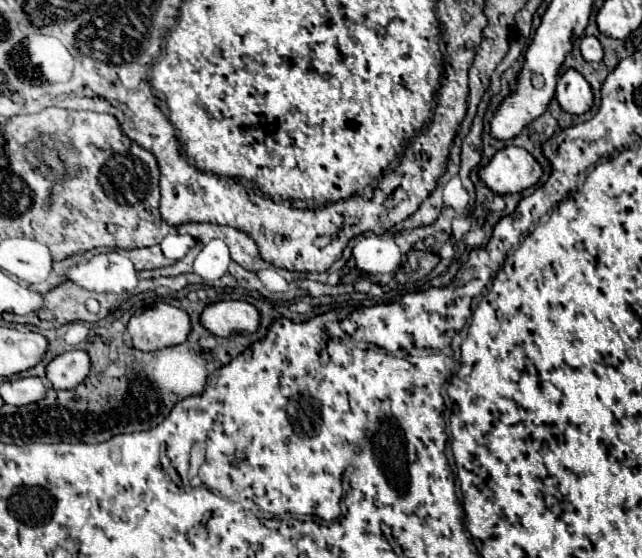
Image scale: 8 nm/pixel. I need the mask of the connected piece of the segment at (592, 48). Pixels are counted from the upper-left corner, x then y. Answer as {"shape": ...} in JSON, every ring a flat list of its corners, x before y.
{"shape":[[584,36,582,38,582,56,588,62,600,62,602,60,604,50,602,50,602,44,598,42,596,36]]}

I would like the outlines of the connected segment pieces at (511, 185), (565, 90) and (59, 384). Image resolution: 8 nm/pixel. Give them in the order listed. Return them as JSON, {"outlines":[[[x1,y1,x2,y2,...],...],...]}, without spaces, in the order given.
{"outlines":[[[506,146,480,170,482,182,498,194,516,194,542,178,542,166,520,146]],[[566,70,558,78,556,100,568,114,584,114,592,106,592,88,578,70]],[[72,350,52,360,46,368,46,376,52,382,52,388,70,390,90,374,90,368,90,356,84,350]]]}

